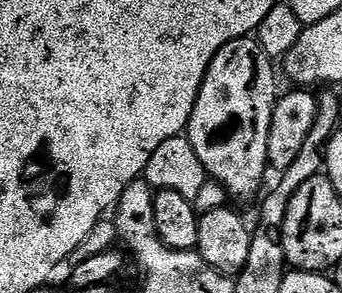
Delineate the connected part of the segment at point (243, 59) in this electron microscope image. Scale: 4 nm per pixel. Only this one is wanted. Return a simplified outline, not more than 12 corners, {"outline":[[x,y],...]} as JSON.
{"outline":[[257,39],[224,45],[185,135],[234,196],[268,173],[280,99]]}

